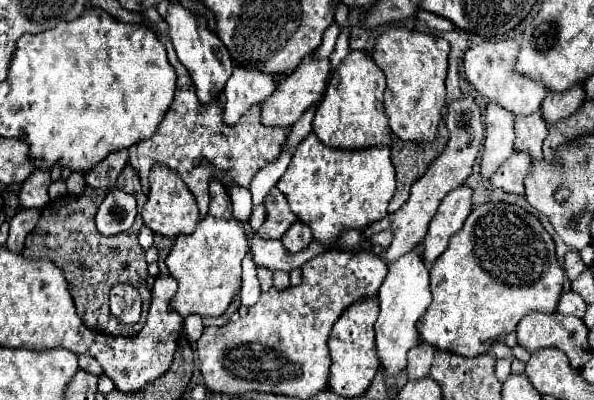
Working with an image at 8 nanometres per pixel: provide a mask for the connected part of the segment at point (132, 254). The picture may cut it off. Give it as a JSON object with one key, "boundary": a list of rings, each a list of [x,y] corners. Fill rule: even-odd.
{"boundary":[[[126,165],[118,177],[116,183],[118,189],[130,193],[136,197],[138,201],[138,217],[134,221],[134,225],[118,235],[112,237],[104,237],[98,233],[96,225],[94,225],[94,215],[102,203],[102,189],[92,189],[86,187],[82,197],[62,197],[56,199],[52,203],[48,203],[42,211],[40,211],[40,219],[38,225],[34,227],[34,231],[30,233],[30,237],[26,237],[26,247],[22,251],[24,257],[28,259],[50,259],[56,267],[62,269],[68,289],[72,293],[76,311],[82,319],[82,323],[96,331],[96,333],[106,333],[106,335],[122,335],[122,337],[134,337],[140,333],[144,321],[146,321],[150,302],[151,291],[146,286],[148,277],[148,263],[144,261],[144,249],[138,243],[138,233],[142,229],[142,217],[140,211],[146,203],[146,195],[142,191],[138,173]],[[116,283],[130,283],[134,285],[142,299],[144,299],[144,309],[141,312],[140,323],[134,327],[122,325],[108,309],[108,293],[112,289],[112,285]]]}

